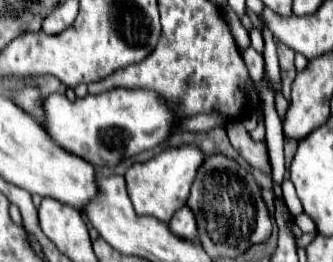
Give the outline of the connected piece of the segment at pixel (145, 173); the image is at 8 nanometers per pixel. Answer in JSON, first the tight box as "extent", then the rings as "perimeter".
{"extent":[125,144,205,222],"perimeter":[[[183,144],[177,148],[173,146],[165,148],[161,154],[157,154],[155,158],[143,164],[133,164],[125,172],[125,182],[127,182],[127,192],[135,206],[135,212],[155,216],[163,222],[169,222],[171,216],[181,206],[185,206],[191,184],[195,182],[197,170],[201,168],[201,162],[205,162],[205,154],[201,152],[201,148],[197,148],[195,144]]]}

